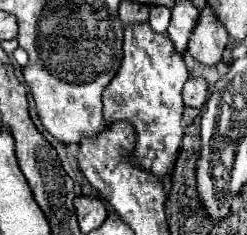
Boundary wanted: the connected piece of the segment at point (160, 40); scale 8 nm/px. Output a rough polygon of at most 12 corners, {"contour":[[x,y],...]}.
{"contour":[[150,24],[124,28],[104,120],[136,128],[132,162],[168,178],[188,70]]}

